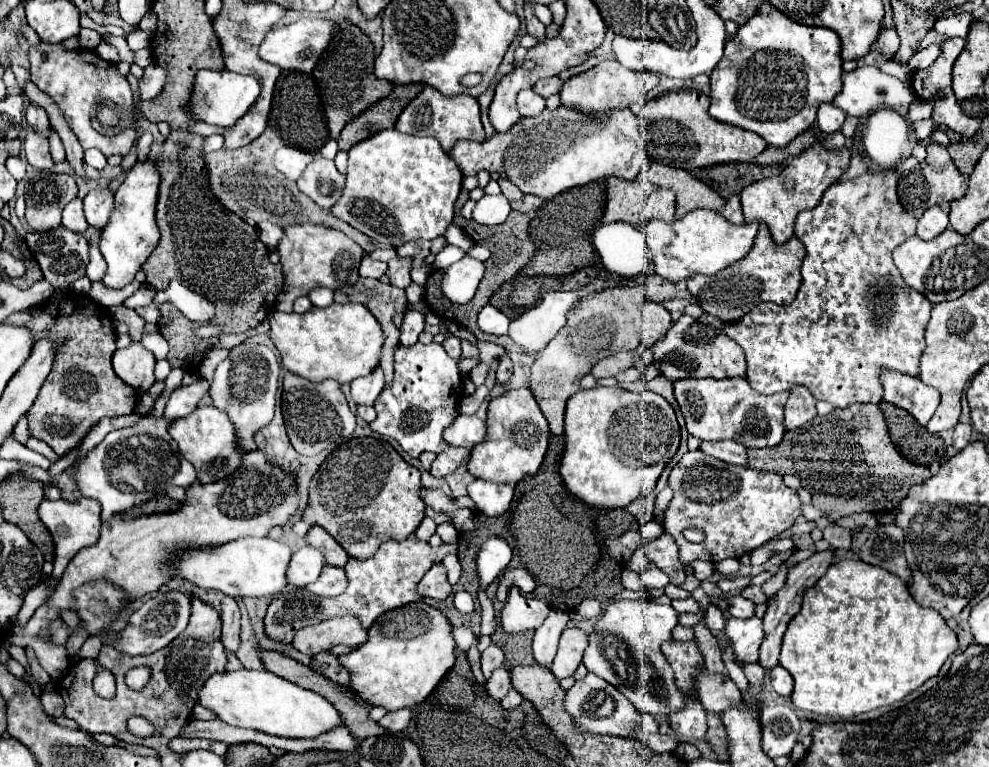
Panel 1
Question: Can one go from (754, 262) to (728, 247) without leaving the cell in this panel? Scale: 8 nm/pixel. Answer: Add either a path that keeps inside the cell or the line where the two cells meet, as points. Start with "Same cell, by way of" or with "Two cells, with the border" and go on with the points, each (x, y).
Two cells, with the border (687, 280), (696, 274), (708, 276), (717, 274), (720, 270), (724, 270), (724, 268), (745, 258), (754, 245), (760, 224)

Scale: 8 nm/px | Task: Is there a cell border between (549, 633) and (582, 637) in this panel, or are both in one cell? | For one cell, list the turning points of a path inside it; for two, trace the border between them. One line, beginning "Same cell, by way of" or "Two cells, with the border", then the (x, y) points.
Two cells, with the border (550, 669), (552, 662), (554, 661), (554, 658), (557, 654), (560, 636), (562, 635), (562, 632), (567, 628)

